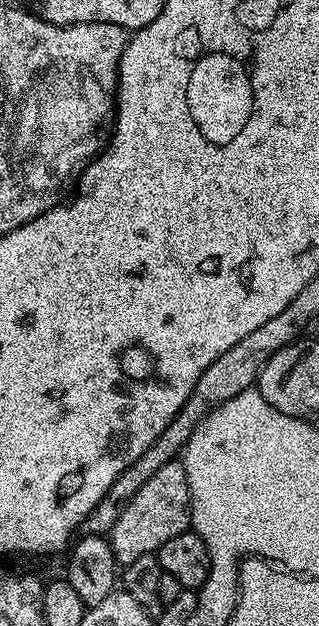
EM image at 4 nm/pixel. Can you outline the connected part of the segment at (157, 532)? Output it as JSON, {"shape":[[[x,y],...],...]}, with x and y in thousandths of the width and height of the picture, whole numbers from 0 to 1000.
{"shape":[[[542,735],[508,741],[508,748],[495,748],[495,754],[483,754],[483,760],[470,760],[470,767],[458,767],[458,773],[445,773],[445,780],[433,780],[433,786],[420,786],[414,797],[376,813],[370,831],[345,850],[354,888],[379,906],[420,901],[433,888],[486,885],[508,875],[508,869],[520,869],[520,863],[545,863],[545,856],[592,845],[599,831],[602,800],[596,799],[596,780],[583,773],[583,748],[574,736]]]}

